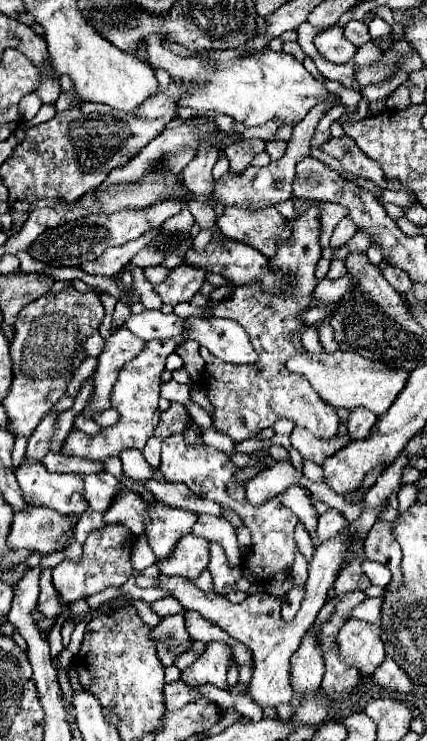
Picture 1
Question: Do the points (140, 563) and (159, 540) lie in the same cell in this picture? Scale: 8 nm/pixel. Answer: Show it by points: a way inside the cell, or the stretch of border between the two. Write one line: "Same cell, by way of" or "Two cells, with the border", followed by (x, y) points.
Two cells, with the border (145, 534), (148, 537), (150, 548), (152, 548), (152, 552), (156, 554), (156, 558), (158, 558), (158, 561)

